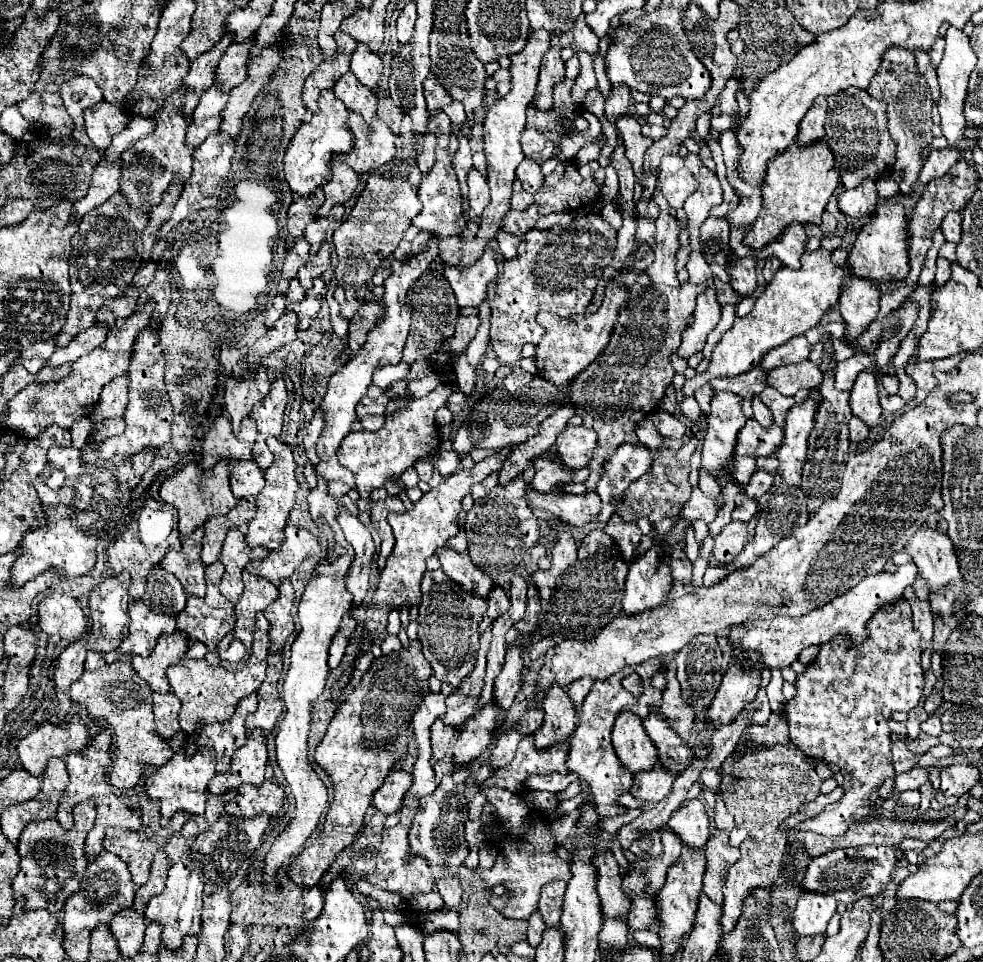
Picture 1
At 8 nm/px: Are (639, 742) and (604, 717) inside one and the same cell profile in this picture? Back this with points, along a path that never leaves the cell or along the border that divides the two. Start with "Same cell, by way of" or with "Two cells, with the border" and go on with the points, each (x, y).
Two cells, with the border (634, 775), (619, 760), (613, 748), (612, 731), (615, 720), (625, 710), (632, 712), (643, 721)

